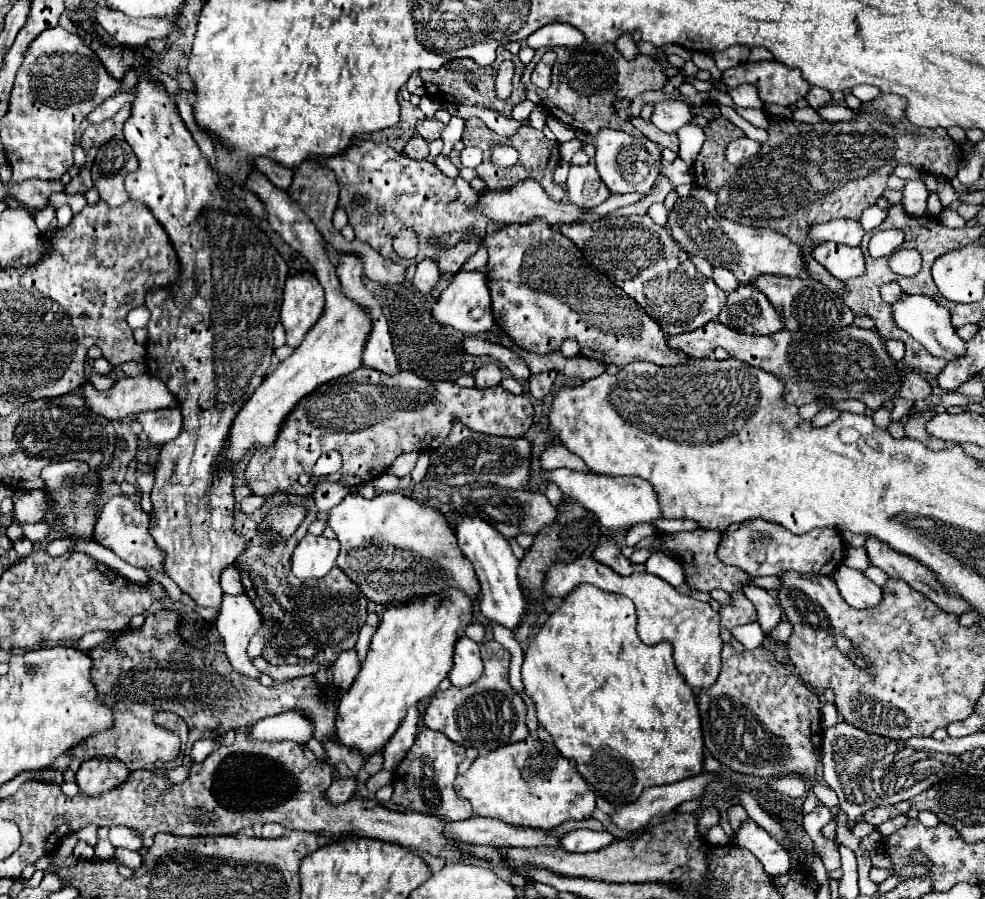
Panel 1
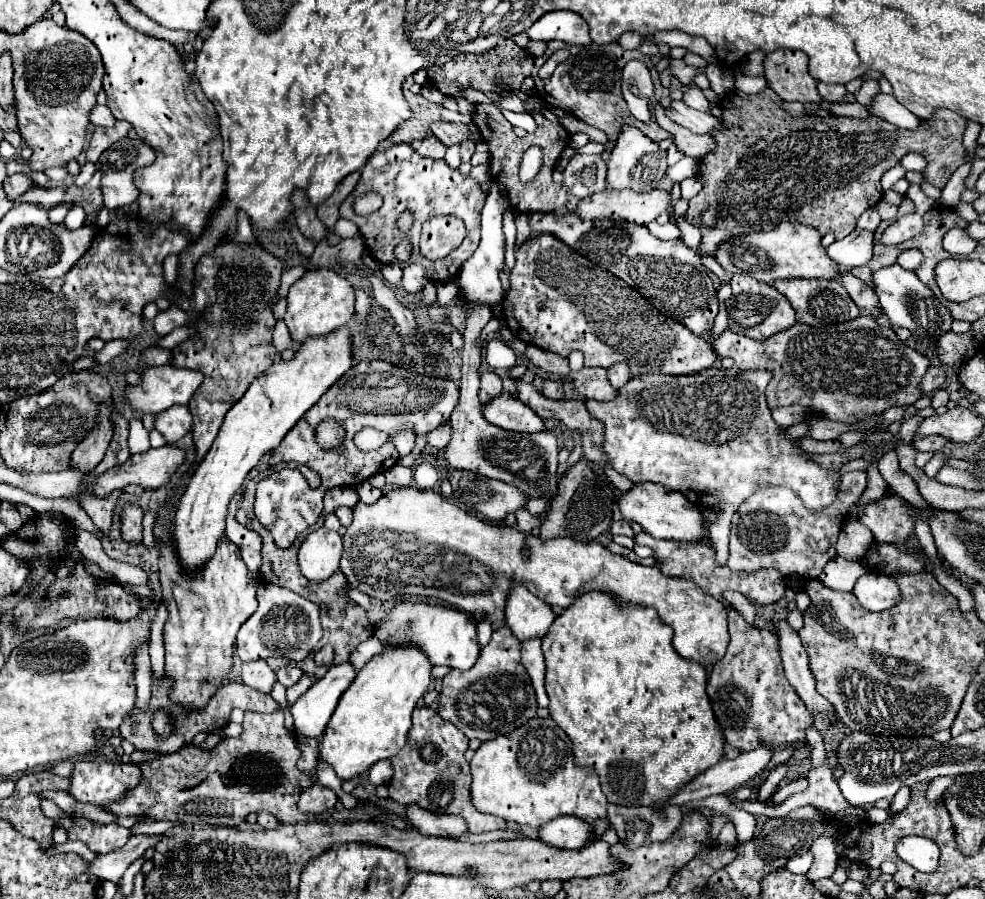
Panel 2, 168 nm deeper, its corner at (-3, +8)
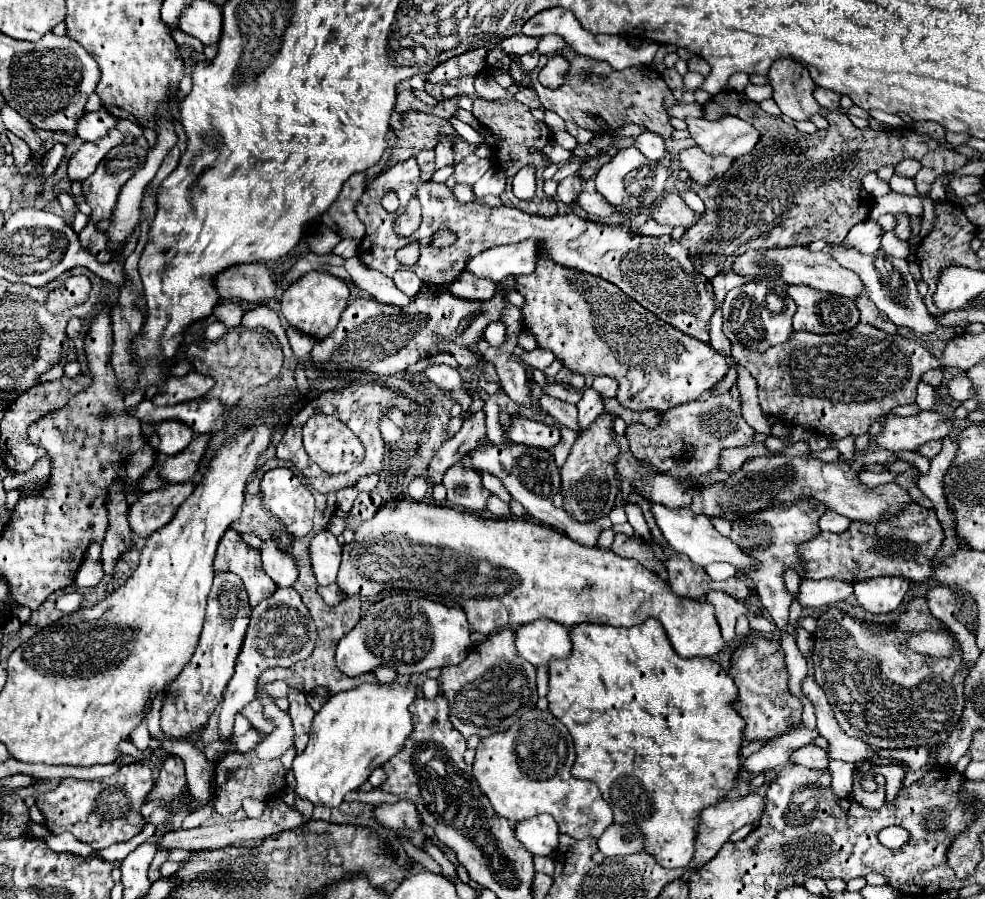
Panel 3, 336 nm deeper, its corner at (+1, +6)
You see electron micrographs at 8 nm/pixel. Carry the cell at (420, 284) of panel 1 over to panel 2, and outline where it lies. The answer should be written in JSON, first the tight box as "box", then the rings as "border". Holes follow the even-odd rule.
{"box":[402,264,428,294],"border":[[[408,264],[408,266],[404,268],[402,288],[404,288],[406,292],[418,294],[418,292],[424,288],[426,282],[428,282],[428,278],[426,278],[426,270],[422,270],[422,266],[418,266],[418,264]]]}

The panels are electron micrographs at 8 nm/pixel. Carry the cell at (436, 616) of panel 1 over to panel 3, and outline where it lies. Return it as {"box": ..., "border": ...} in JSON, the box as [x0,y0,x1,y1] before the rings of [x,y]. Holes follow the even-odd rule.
{"box":[292,680,416,808],"border":[[[398,680],[390,684],[360,684],[354,690],[334,694],[314,716],[310,742],[306,750],[294,758],[292,770],[298,782],[296,794],[308,798],[312,804],[320,804],[328,808],[338,806],[344,800],[346,792],[362,786],[378,766],[382,766],[386,760],[398,754],[406,738],[410,736],[410,730],[414,730],[414,722],[408,710],[414,700],[416,700],[416,684],[412,682],[402,684]]]}

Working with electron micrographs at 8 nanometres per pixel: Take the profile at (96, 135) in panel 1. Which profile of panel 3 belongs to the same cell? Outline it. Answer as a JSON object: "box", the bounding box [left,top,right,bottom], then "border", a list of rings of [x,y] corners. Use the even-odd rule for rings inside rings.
{"box":[68,120,142,180],"border":[[[118,120],[116,128],[112,128],[102,140],[96,142],[86,142],[70,160],[68,164],[68,174],[72,180],[84,180],[90,174],[94,174],[98,162],[118,144],[124,142],[126,136],[134,136],[140,138],[142,136],[142,128],[132,124],[130,120]]]}

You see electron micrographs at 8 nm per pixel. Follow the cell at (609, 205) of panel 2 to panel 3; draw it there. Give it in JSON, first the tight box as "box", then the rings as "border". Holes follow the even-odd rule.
{"box":[652,194,698,226],"border":[[[666,194],[658,208],[652,210],[652,218],[658,224],[670,224],[670,226],[692,226],[698,214],[694,214],[678,194]]]}

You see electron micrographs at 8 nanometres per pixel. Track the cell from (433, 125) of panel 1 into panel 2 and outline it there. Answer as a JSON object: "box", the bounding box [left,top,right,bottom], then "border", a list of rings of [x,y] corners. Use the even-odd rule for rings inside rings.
{"box":[430,120,472,146],"border":[[[438,120],[438,122],[434,122],[434,126],[430,126],[430,130],[444,146],[452,146],[452,144],[460,144],[464,140],[472,140],[472,132],[464,124],[452,124],[452,122]]]}

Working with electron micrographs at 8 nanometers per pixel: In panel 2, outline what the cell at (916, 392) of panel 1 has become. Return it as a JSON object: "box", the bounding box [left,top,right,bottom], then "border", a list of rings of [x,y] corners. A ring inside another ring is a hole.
{"box":[922,366,946,394],"border":[[[930,366],[922,378],[922,390],[924,394],[932,394],[938,388],[942,388],[942,384],[946,382],[946,372],[942,366]]]}

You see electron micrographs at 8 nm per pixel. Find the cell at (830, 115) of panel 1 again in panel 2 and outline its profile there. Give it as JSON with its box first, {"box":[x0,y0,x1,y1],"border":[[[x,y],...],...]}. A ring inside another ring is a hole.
{"box":[870,94,920,130],"border":[[[878,94],[872,98],[870,104],[870,112],[898,128],[906,128],[906,130],[916,130],[920,120],[906,108],[902,108],[902,104],[894,102],[894,96],[886,96],[886,94]]]}

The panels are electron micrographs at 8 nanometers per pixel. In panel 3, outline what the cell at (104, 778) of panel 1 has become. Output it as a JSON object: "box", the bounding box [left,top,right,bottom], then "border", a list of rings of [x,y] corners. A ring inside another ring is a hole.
{"box":[36,764,154,850],"border":[[[128,764],[122,766],[114,776],[102,780],[76,780],[64,778],[54,790],[42,792],[36,798],[36,806],[48,820],[48,830],[52,834],[70,832],[80,842],[90,844],[94,850],[108,848],[116,842],[126,842],[144,828],[144,818],[140,816],[140,806],[146,800],[146,794],[152,790],[154,778],[146,764]],[[116,788],[116,796],[100,796],[104,790]]]}

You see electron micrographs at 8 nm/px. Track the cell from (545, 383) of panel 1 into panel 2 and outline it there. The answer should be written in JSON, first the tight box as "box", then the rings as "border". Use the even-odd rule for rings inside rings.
{"box":[542,380,564,400],"border":[[[546,380],[544,382],[544,388],[542,388],[542,394],[546,398],[552,398],[552,400],[560,400],[564,398],[564,392],[562,392],[562,382],[552,382],[552,380]]]}

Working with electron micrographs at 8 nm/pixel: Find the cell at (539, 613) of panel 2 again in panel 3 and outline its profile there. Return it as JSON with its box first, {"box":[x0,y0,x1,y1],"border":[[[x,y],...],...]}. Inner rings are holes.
{"box":[516,620,570,666],"border":[[[534,620],[516,630],[516,650],[522,658],[526,658],[534,666],[546,666],[550,658],[564,658],[570,654],[570,638],[568,628],[562,624],[554,624],[554,620]]]}

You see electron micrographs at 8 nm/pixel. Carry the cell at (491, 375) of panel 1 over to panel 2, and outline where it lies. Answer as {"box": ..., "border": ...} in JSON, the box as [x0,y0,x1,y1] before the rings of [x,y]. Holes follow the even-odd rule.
{"box":[480,370,502,406],"border":[[[494,370],[482,372],[482,384],[480,384],[480,404],[486,406],[490,400],[494,400],[502,392],[502,380]]]}

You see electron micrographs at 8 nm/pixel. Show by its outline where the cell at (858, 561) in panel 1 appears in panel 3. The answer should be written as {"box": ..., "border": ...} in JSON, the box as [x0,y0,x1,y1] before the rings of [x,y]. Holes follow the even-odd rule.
{"box":[820,510,850,534],"border":[[[832,510],[820,518],[820,530],[824,530],[824,532],[840,534],[840,532],[846,532],[848,526],[850,526],[850,520],[846,520],[846,516],[838,516]]]}

